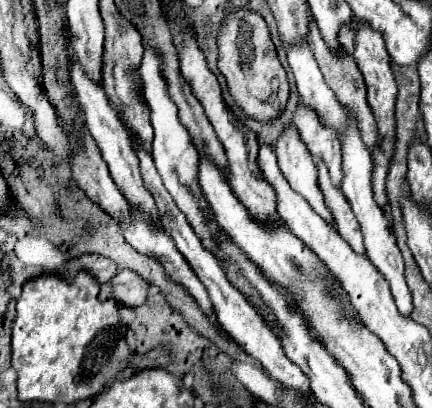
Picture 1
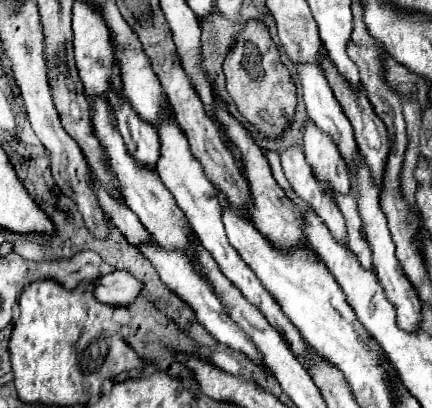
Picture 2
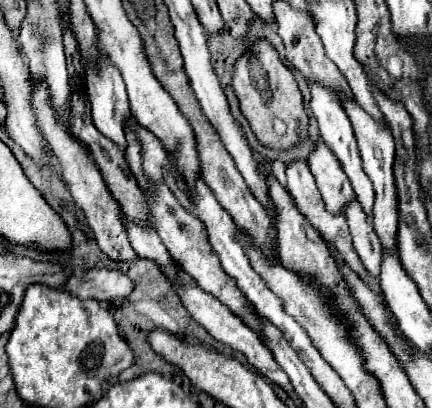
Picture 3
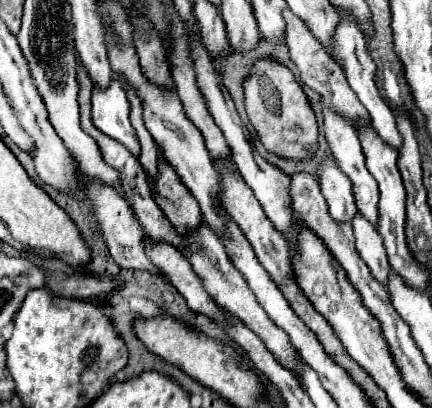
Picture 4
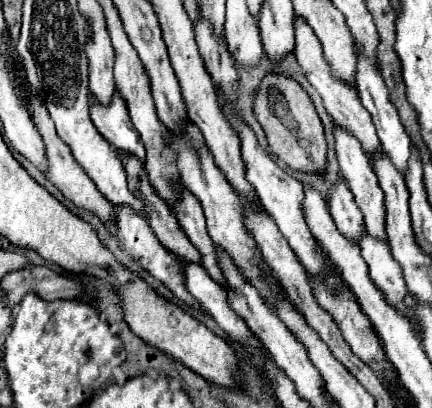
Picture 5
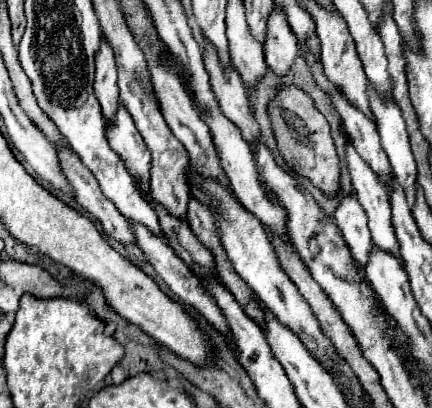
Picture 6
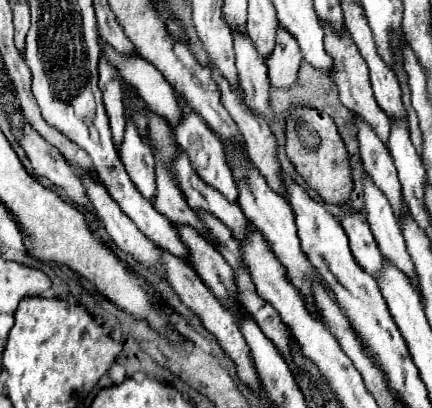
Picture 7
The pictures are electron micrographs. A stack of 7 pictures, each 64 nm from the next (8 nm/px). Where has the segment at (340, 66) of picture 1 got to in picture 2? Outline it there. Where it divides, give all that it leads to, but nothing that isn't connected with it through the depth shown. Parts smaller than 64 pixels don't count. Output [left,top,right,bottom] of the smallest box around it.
[320,46,388,186]

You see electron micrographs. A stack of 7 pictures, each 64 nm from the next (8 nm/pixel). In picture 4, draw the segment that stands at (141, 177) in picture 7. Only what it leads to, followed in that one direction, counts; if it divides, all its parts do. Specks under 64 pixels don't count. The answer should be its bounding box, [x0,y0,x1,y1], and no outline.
[92,76,140,156]

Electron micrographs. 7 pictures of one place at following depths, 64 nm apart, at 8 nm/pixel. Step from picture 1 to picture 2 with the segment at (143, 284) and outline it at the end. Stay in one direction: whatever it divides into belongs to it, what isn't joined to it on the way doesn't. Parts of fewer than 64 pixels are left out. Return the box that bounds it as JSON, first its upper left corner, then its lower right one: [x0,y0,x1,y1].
[96,270,144,306]

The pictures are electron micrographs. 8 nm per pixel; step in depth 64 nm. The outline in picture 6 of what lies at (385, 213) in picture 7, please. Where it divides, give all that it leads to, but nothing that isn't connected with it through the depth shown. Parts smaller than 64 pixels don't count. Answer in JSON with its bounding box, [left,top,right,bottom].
[346,140,396,256]

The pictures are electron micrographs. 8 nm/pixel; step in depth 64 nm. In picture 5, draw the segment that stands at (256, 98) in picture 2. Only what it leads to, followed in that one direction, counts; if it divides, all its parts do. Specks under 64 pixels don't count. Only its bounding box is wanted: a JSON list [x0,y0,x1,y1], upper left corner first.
[252,72,326,172]

